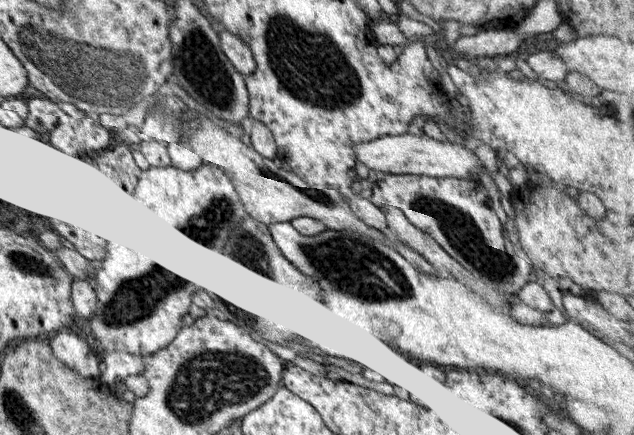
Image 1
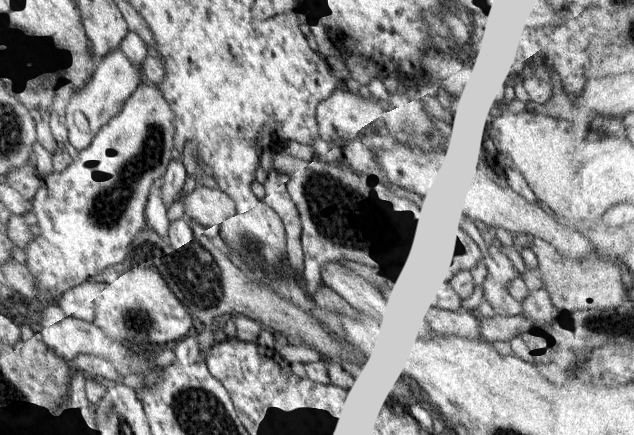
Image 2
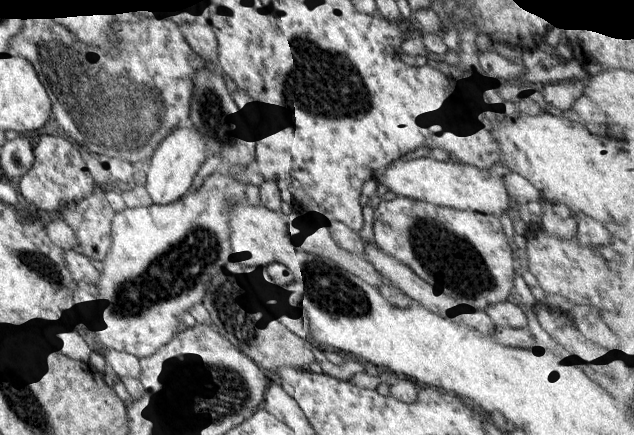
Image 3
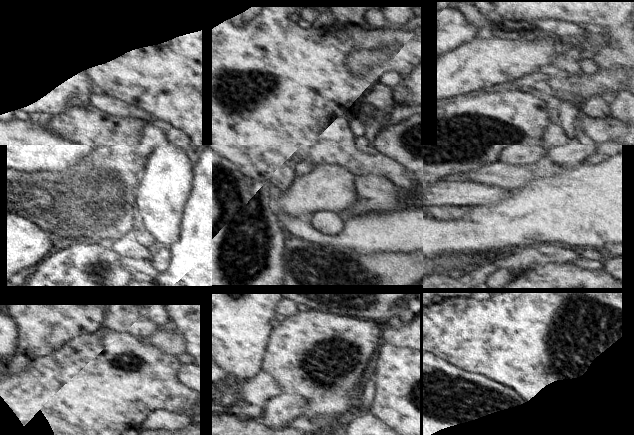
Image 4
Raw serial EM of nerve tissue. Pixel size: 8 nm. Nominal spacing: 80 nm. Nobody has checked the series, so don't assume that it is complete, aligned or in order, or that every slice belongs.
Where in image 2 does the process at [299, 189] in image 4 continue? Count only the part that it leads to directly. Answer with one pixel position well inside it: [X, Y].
[213, 209]

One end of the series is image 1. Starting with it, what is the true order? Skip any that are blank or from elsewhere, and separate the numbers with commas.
1, 3, 4, 2

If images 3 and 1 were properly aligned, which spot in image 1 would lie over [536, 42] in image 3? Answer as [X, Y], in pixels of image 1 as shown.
[519, 18]

